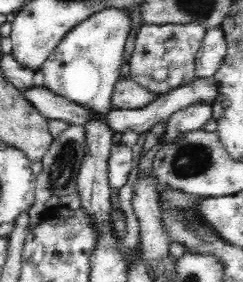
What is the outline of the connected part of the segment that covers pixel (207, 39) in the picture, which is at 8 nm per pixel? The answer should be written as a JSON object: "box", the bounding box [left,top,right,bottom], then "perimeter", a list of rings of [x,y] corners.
{"box":[195,27,226,78],"perimeter":[[[221,27],[207,29],[196,54],[195,78],[212,78],[219,72],[226,52],[224,30]]]}

